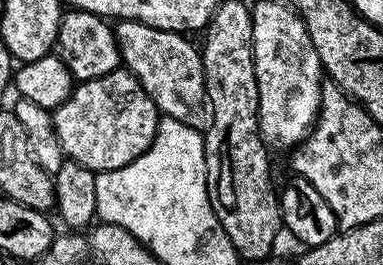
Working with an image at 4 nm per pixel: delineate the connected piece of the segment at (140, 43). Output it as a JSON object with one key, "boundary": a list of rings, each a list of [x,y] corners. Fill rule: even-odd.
{"boundary":[[[138,20],[120,21],[115,31],[121,64],[143,86],[155,102],[158,113],[198,130],[208,128],[209,99],[205,93],[205,71],[198,45],[193,45],[188,35],[155,30],[155,26],[141,24]]]}

